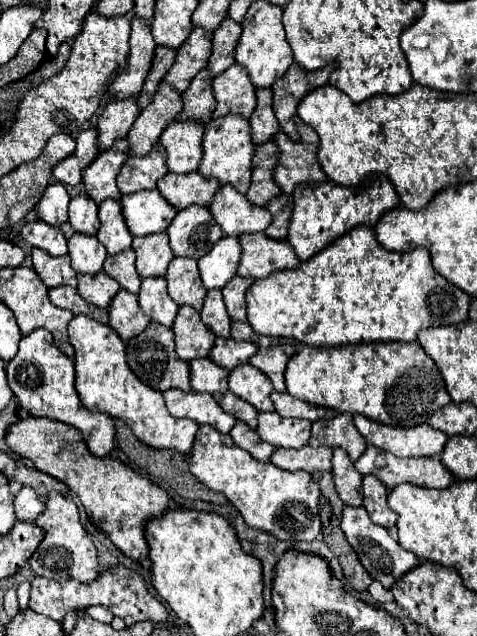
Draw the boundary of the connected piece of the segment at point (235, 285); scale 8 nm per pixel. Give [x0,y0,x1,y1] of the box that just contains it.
[224,276,254,320]

